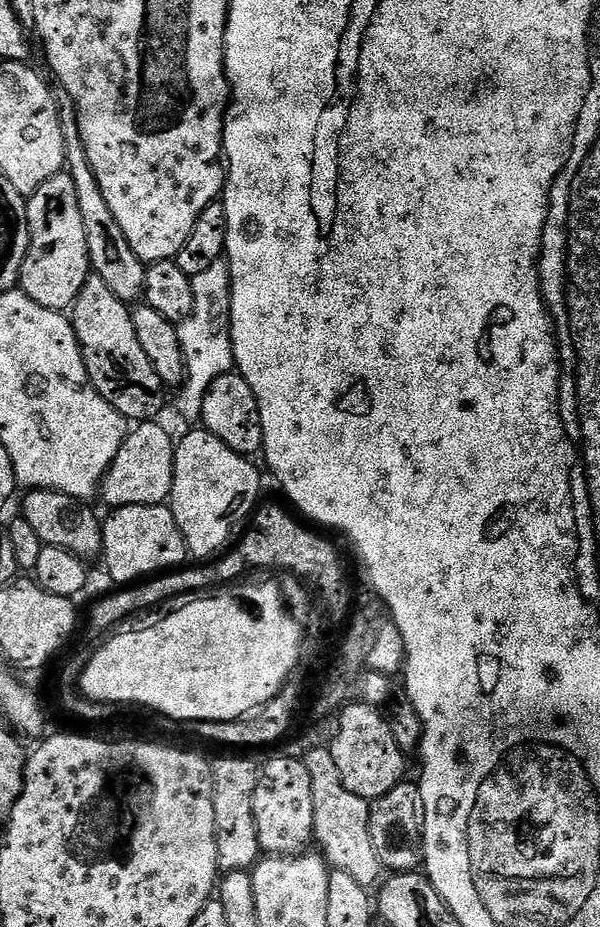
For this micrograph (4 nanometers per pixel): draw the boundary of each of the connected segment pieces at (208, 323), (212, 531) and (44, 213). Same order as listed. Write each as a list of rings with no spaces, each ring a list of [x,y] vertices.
[[[227,259],[214,262],[214,266],[203,274],[191,277],[192,313],[179,321],[176,333],[180,349],[184,355],[184,383],[175,393],[176,408],[184,420],[200,420],[202,402],[206,398],[206,390],[214,386],[214,378],[222,378],[222,374],[233,371],[236,359],[232,349],[232,279]]]
[[[203,426],[193,428],[196,428],[193,432],[175,441],[170,507],[189,553],[193,557],[215,557],[231,538],[232,531],[253,515],[261,499],[260,472],[249,457],[230,450],[226,442],[214,438]]]
[[[62,171],[54,178],[42,182],[33,196],[27,197],[28,229],[30,230],[30,246],[26,250],[26,258],[20,271],[19,291],[25,292],[38,306],[46,306],[55,312],[71,309],[73,302],[82,294],[82,286],[86,286],[92,272],[90,254],[86,246],[86,225],[82,223],[82,210],[78,206],[78,194],[74,194],[74,178],[67,171]]]

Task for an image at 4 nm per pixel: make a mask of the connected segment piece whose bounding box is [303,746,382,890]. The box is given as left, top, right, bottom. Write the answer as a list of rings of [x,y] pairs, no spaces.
[[[314,746],[303,757],[303,762],[306,770],[310,770],[310,791],[314,794],[312,835],[315,843],[320,843],[319,851],[327,860],[329,869],[350,874],[362,888],[375,889],[381,883],[382,869],[378,854],[374,854],[374,846],[370,843],[369,801],[358,798],[358,794],[350,794],[350,790],[342,786],[342,774],[338,774],[331,747]]]

